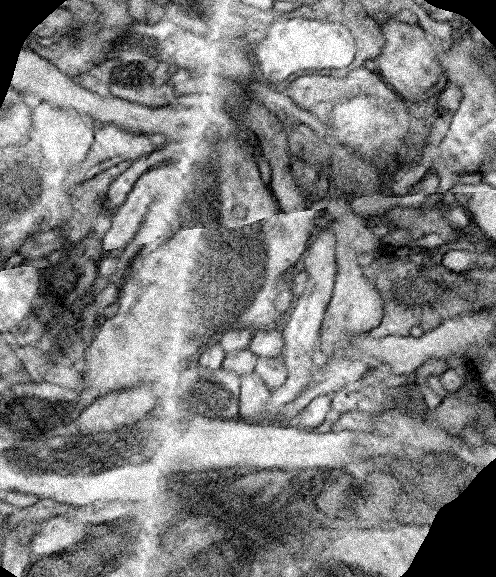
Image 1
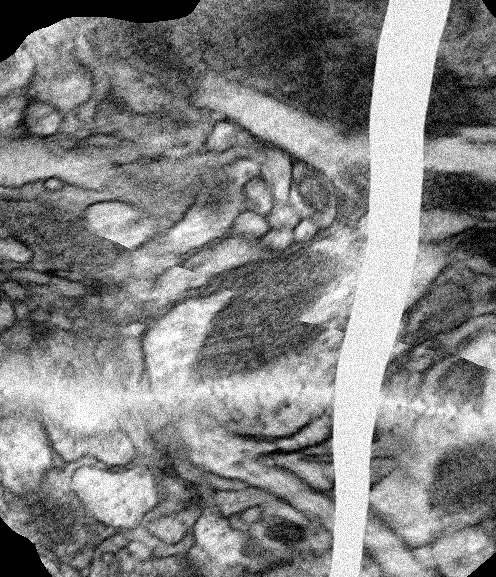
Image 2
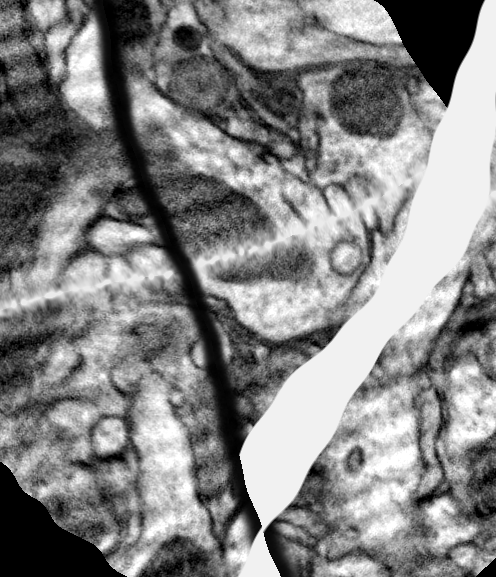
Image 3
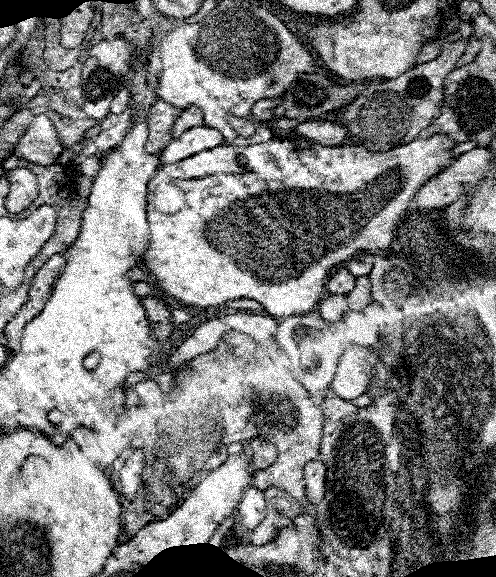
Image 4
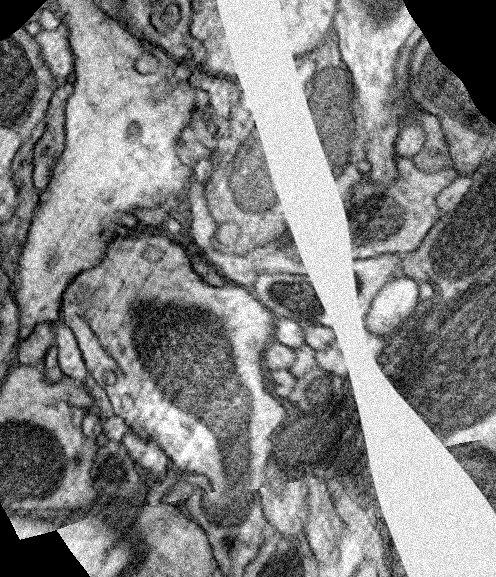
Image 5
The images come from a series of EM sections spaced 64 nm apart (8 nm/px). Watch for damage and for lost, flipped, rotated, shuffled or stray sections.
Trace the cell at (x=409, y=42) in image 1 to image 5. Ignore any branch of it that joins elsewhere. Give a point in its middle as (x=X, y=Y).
(x=57, y=55)

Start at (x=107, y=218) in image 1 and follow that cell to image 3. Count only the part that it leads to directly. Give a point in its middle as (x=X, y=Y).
(x=367, y=124)

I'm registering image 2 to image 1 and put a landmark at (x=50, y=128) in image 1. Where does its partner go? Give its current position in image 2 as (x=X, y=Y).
(x=413, y=520)

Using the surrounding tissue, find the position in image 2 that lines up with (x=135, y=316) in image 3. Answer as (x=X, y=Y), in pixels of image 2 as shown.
(x=183, y=160)

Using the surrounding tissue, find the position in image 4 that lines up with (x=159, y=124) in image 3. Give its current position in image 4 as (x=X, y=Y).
(x=390, y=171)

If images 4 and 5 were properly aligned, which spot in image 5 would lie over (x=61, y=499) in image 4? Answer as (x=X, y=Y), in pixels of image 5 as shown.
(x=214, y=32)

